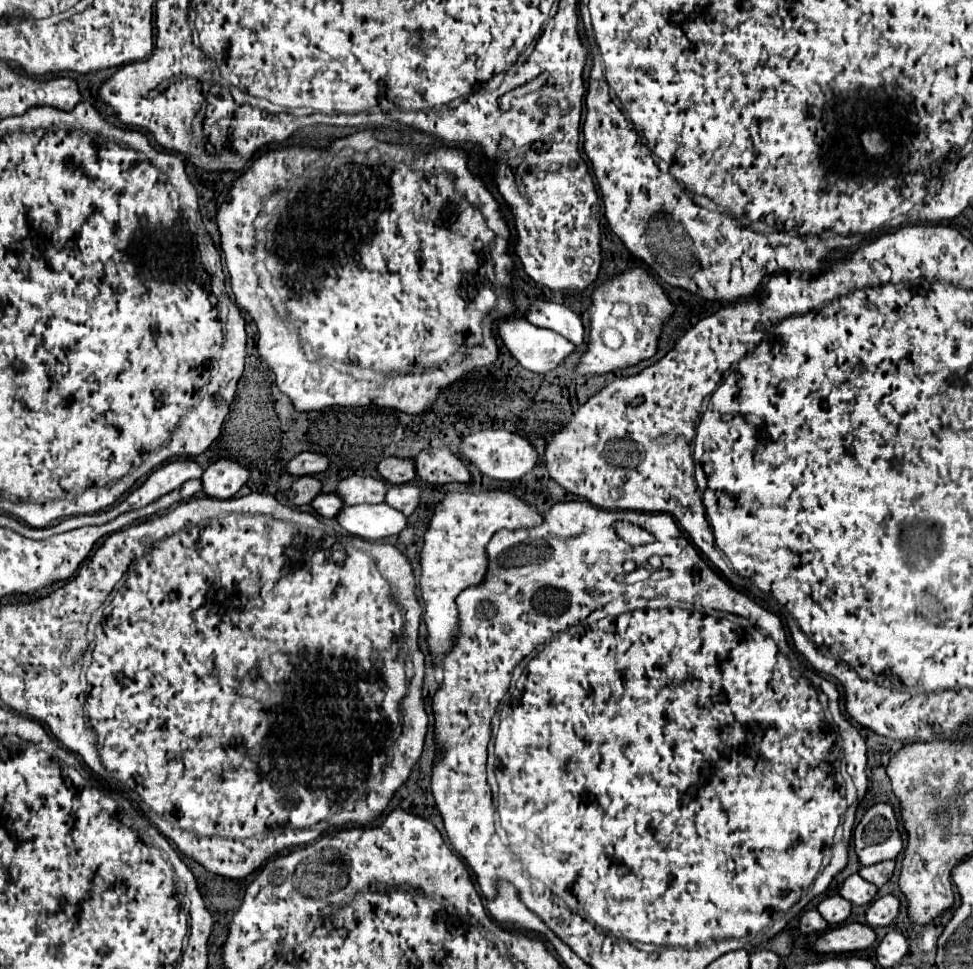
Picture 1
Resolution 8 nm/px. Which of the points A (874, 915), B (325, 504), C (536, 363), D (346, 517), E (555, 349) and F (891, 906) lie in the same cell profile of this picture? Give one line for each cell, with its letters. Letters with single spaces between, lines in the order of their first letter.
A F
B
C E
D

